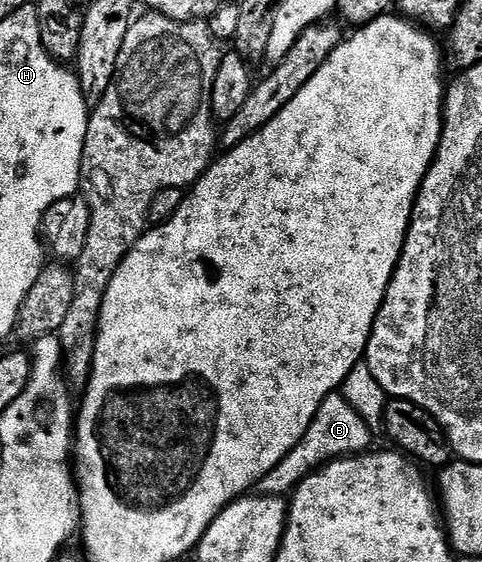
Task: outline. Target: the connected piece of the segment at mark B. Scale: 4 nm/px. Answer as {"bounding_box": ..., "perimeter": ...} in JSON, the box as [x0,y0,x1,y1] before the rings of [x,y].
{"bounding_box":[260,393,376,497],"perimeter":[[[335,393],[324,397],[320,409],[316,409],[316,417],[312,417],[312,425],[300,437],[300,441],[287,453],[284,461],[276,465],[264,476],[260,484],[263,495],[276,495],[286,497],[293,492],[302,480],[310,476],[319,467],[331,463],[334,459],[345,459],[352,455],[361,455],[371,450],[372,442],[376,435],[370,431],[368,423],[360,413],[348,403],[341,393]]]}

